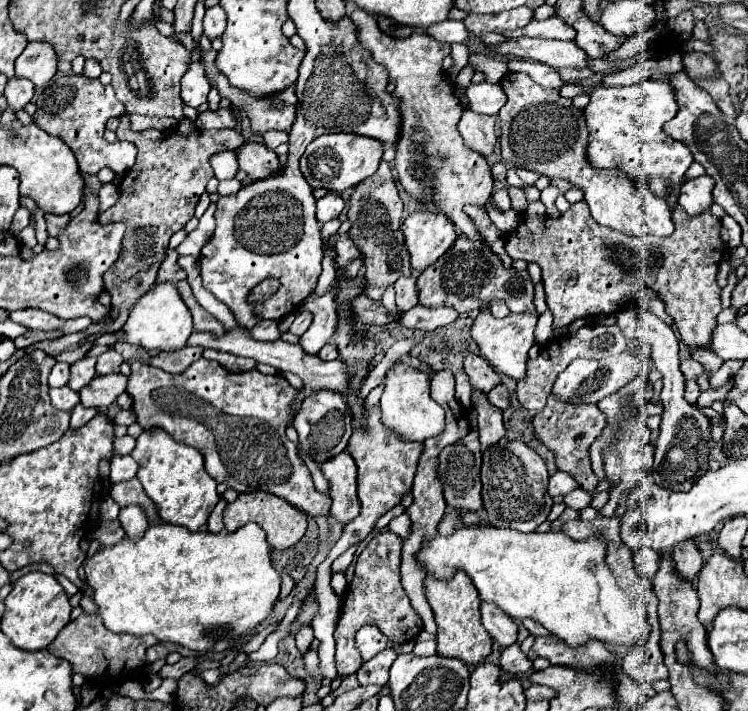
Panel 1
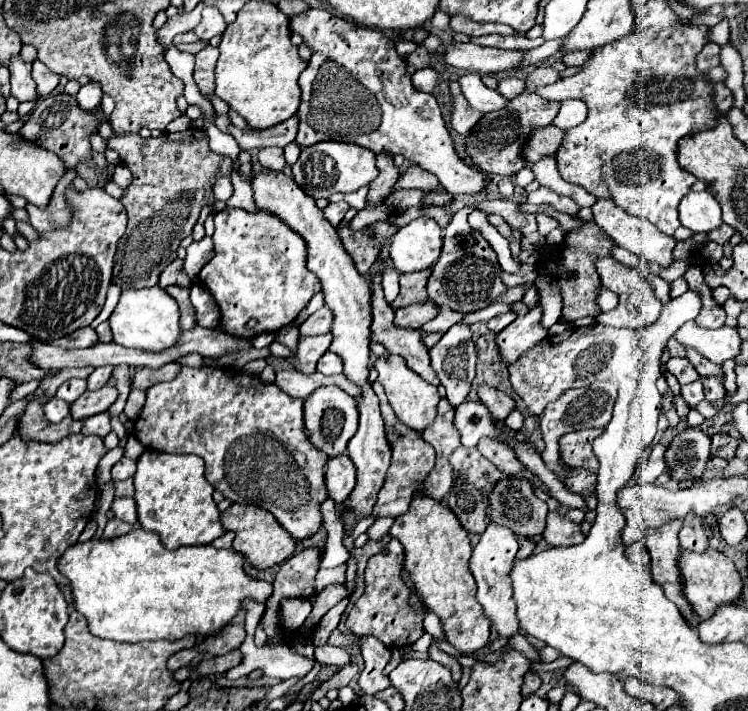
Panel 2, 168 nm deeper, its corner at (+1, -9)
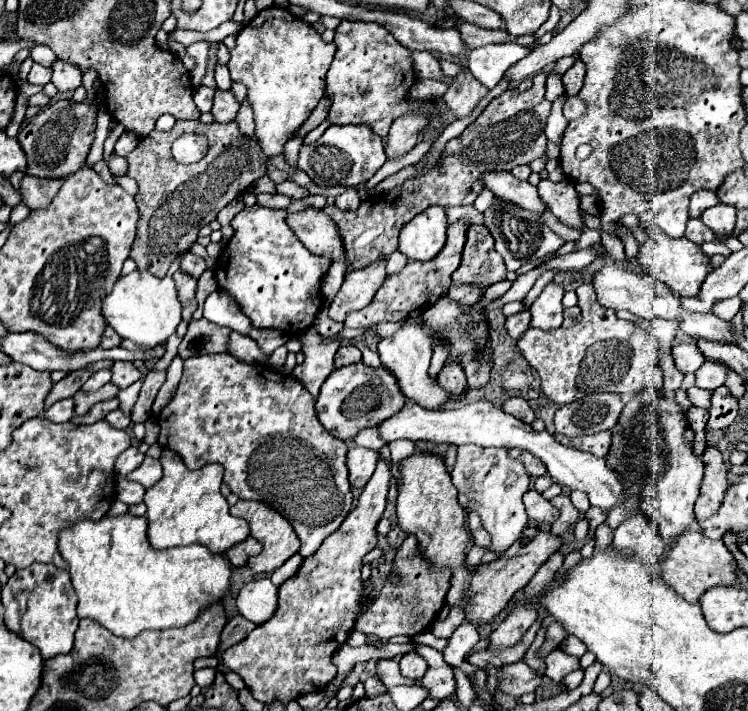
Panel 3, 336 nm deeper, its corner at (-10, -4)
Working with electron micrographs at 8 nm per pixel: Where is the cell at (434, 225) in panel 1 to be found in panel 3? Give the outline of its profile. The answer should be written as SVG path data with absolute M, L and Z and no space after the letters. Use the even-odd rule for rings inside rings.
M432 206L414 216L400 230L398 250L410 260L432 260L446 240L446 212L440 206Z

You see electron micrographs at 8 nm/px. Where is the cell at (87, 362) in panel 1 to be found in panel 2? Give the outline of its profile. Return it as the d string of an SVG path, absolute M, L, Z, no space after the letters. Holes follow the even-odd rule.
M105 365L105 367L97 367L91 375L89 375L89 379L87 379L87 387L91 389L91 391L95 391L95 389L101 389L109 379L111 379L111 373L113 373L113 365Z

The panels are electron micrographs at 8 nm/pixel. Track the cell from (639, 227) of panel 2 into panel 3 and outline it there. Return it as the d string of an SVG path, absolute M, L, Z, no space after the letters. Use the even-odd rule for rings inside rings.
M650 228L650 230L644 230L644 232L646 232L648 240L644 244L640 244L640 250L638 250L638 256L636 256L638 264L644 270L648 270L654 278L668 284L668 288L674 290L676 294L694 296L698 292L700 284L704 282L706 274L712 270L708 266L708 256L704 256L700 246L690 242L686 236L670 238L670 236L664 236L664 232L660 232L660 228ZM704 260L706 260L706 266L704 266Z

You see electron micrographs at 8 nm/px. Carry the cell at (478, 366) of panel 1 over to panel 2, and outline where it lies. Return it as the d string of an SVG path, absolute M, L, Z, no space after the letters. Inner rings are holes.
M481 387L479 399L489 407L493 417L499 421L505 421L507 415L515 409L515 401L509 395L505 395L503 391L493 389L493 387Z

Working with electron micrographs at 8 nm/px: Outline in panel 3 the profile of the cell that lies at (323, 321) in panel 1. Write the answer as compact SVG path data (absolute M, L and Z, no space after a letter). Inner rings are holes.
M306 328L298 340L302 342L302 352L306 360L294 368L294 378L304 384L304 388L312 394L318 396L320 386L324 380L330 376L334 370L334 354L338 346L342 344L342 338L326 338L322 336L316 328Z

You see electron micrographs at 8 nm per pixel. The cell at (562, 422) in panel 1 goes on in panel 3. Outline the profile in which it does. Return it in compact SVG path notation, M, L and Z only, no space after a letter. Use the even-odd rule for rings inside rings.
M596 432L592 436L578 436L578 438L566 438L566 436L556 436L556 440L564 446L572 446L582 452L590 452L598 458L606 458L610 444L612 444L612 432Z

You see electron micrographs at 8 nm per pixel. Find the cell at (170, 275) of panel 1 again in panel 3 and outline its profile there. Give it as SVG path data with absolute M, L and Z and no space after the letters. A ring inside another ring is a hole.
M188 250L180 258L180 270L194 276L194 278L200 278L200 274L206 270L206 262L204 262L204 258L200 258Z

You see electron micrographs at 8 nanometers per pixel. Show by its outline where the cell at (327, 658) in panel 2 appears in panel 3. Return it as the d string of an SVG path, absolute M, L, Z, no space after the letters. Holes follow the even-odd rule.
M382 658L376 662L376 676L378 680L386 686L386 688L392 688L392 686L398 686L398 684L416 684L414 680L408 680L400 674L398 670L398 662L394 658Z

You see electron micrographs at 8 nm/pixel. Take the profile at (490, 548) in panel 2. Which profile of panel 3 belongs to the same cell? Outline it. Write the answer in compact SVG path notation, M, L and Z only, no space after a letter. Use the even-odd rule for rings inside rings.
M466 444L458 446L456 466L450 476L458 490L458 500L480 514L484 528L492 536L488 550L496 556L502 556L514 542L520 540L528 524L522 494L528 490L530 476L526 474L524 466L516 460L510 460L506 448L482 448L476 444Z

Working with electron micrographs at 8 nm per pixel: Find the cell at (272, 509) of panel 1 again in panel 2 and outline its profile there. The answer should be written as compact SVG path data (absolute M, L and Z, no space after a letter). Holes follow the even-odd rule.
M231 503L231 507L221 513L221 523L227 531L235 533L233 551L241 553L245 561L255 569L269 569L277 563L283 563L295 553L297 543L293 541L293 537L289 537L289 533L277 523L277 519L265 509L259 509L255 505Z

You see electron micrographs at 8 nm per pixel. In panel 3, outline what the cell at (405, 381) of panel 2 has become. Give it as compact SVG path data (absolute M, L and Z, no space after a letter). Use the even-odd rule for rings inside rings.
M414 324L402 326L394 336L382 338L378 342L378 356L382 360L382 366L390 374L394 374L394 378L400 386L400 392L404 392L406 400L420 404L422 408L432 408L432 410L438 410L446 404L448 392L444 392L440 388L438 380L428 374L430 358L432 358L432 340L426 330L422 330L420 326L414 326Z

